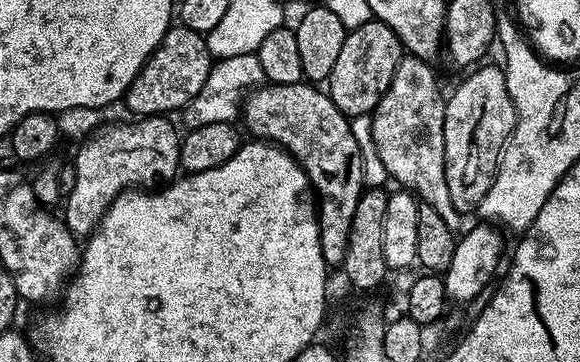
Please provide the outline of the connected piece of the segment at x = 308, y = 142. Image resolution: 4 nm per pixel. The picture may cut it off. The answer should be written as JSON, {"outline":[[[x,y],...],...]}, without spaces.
{"outline":[[[309,81],[292,85],[266,83],[246,96],[240,115],[243,120],[246,118],[246,127],[254,134],[251,136],[282,147],[304,169],[304,173],[310,179],[311,187],[318,194],[316,206],[320,229],[320,253],[324,257],[327,268],[341,268],[344,257],[348,253],[348,233],[352,233],[352,217],[356,213],[356,205],[360,202],[364,190],[362,154],[360,145],[350,128],[350,119],[344,113],[340,113],[340,109],[336,109],[329,94],[321,86]]]}

